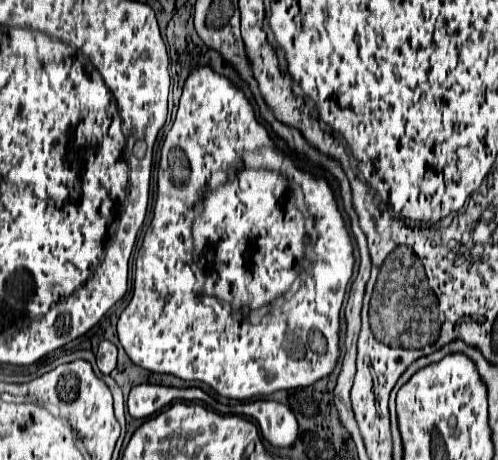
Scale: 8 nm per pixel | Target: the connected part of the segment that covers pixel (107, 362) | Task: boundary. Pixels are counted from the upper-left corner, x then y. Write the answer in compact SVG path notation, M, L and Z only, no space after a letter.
M101 341L99 351L96 353L96 363L101 373L109 375L117 363L117 347L111 341Z

